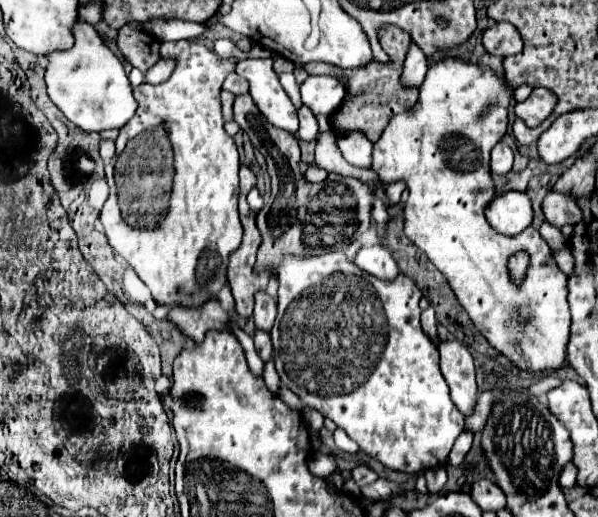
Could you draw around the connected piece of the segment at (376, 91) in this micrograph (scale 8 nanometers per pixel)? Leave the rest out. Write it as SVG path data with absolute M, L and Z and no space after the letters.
M385 27L381 33L379 33L379 41L381 41L381 47L383 51L389 55L389 61L387 63L380 63L375 60L365 65L365 69L333 69L333 65L321 65L321 63L313 63L313 65L305 65L305 69L309 71L309 75L333 75L337 79L347 79L347 93L345 93L345 99L339 107L339 111L335 111L331 115L331 121L333 121L333 129L337 133L349 133L349 131L361 131L371 143L375 143L383 129L387 127L389 119L395 115L395 113L401 113L401 111L407 111L415 105L417 101L417 95L419 95L419 89L417 87L405 87L401 83L401 69L403 69L403 61L405 61L405 55L407 55L407 49L409 49L409 43L411 43L411 37L409 33L401 31L399 27Z

